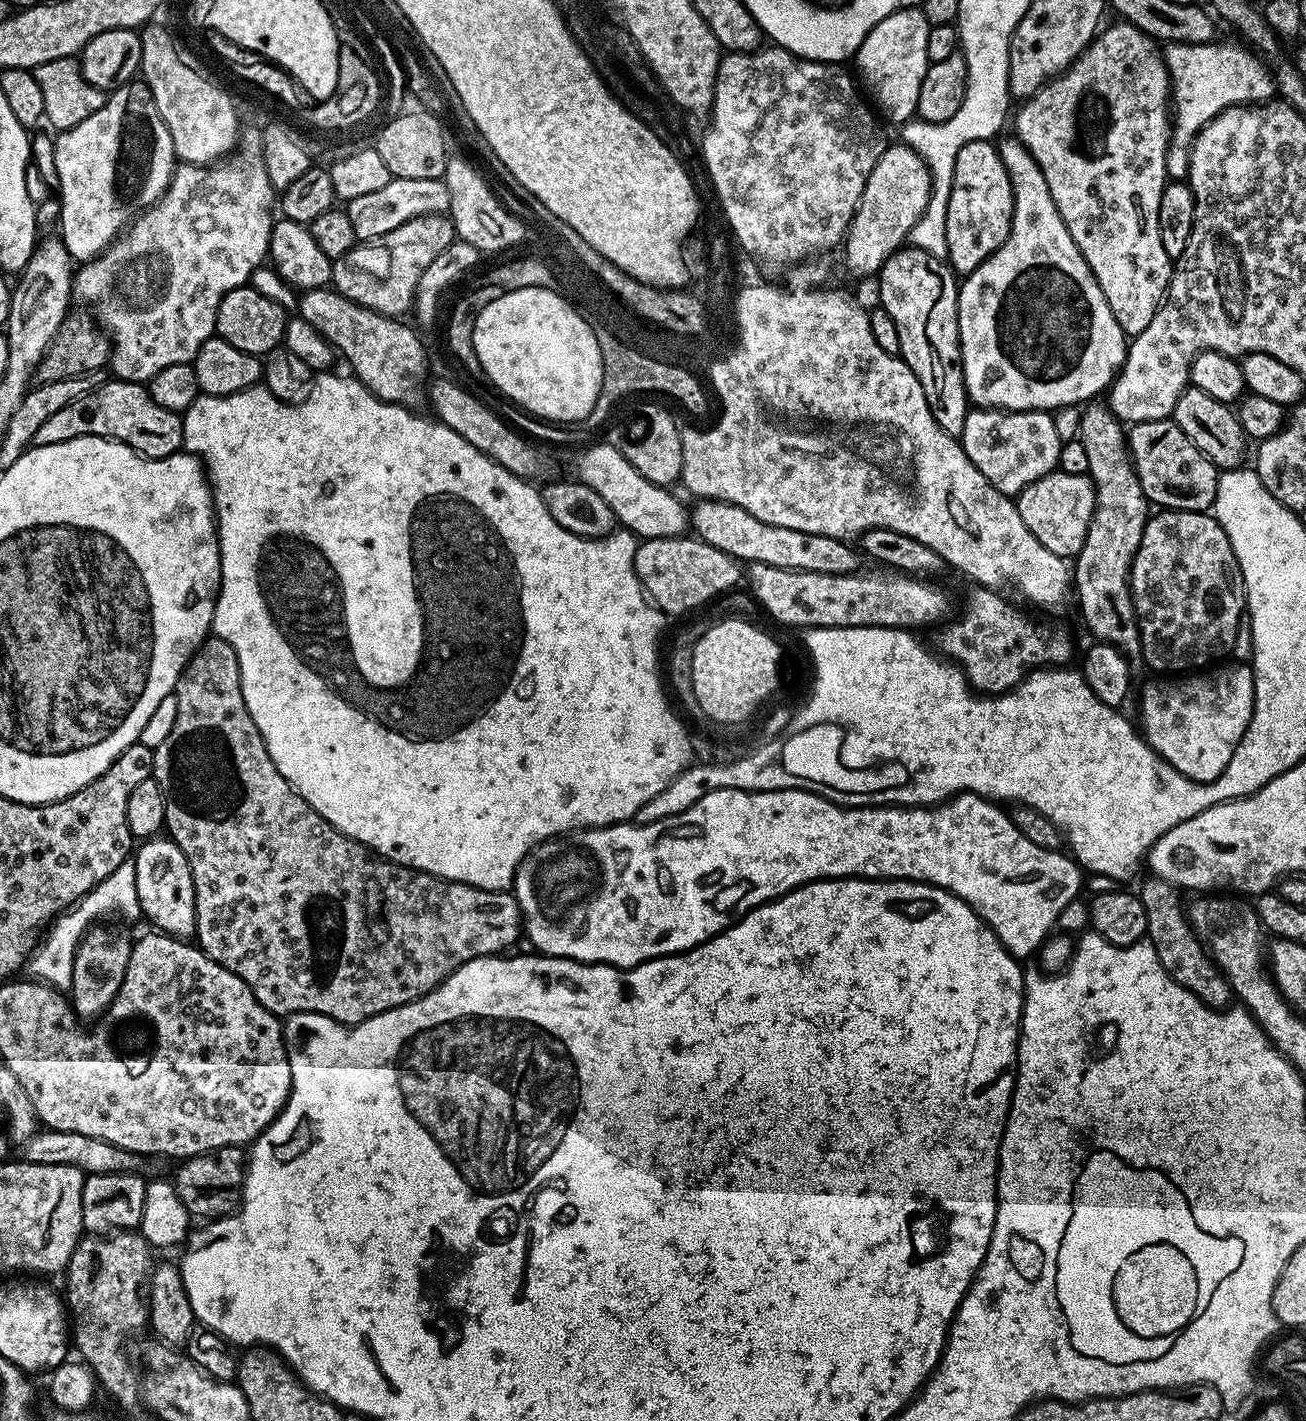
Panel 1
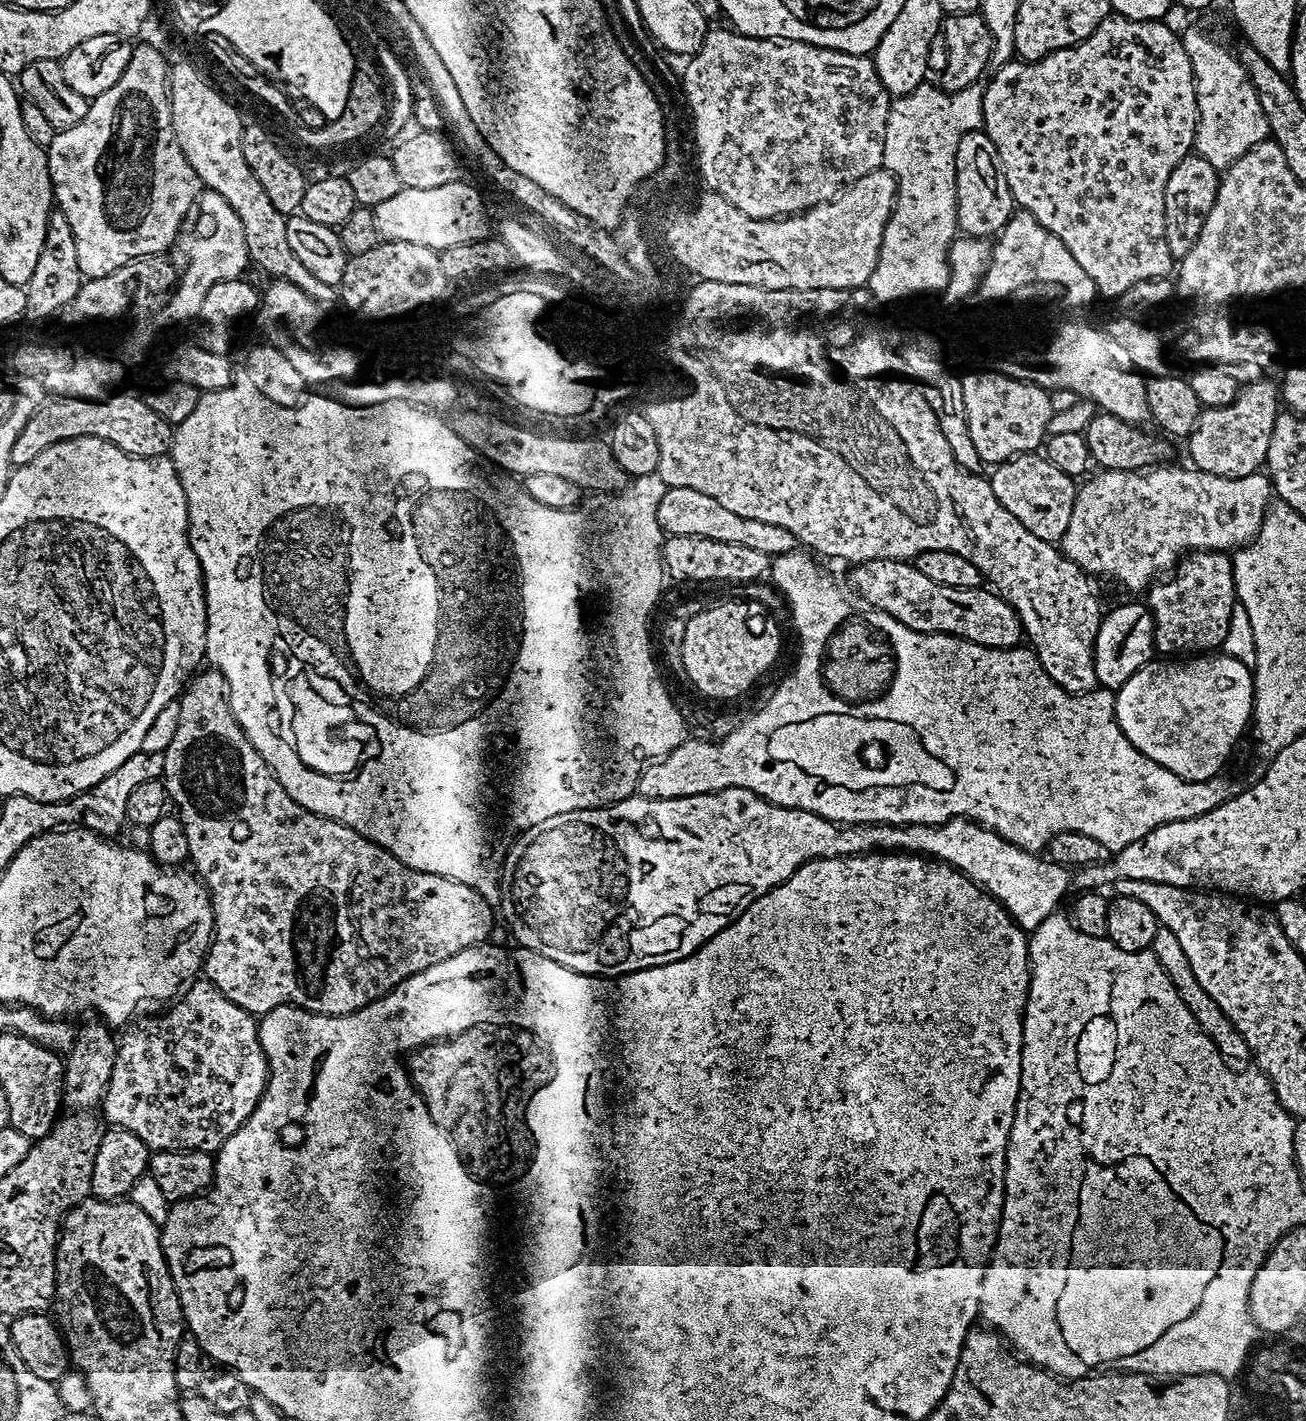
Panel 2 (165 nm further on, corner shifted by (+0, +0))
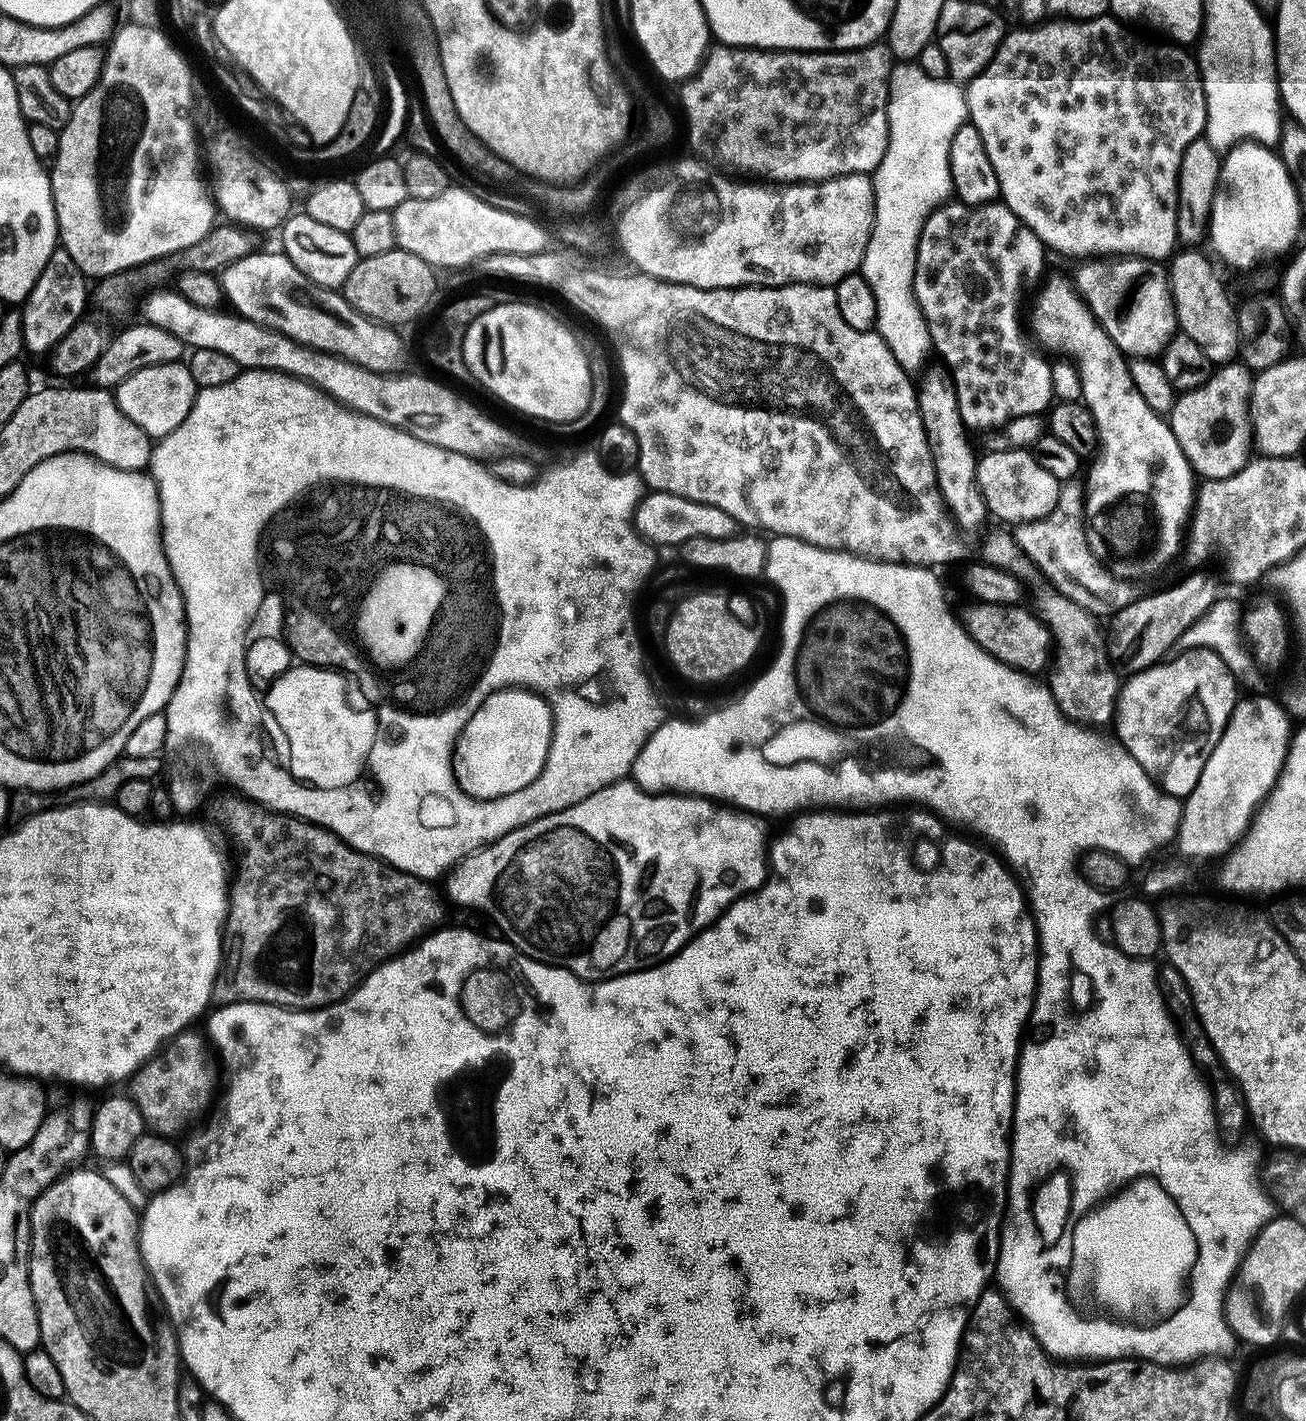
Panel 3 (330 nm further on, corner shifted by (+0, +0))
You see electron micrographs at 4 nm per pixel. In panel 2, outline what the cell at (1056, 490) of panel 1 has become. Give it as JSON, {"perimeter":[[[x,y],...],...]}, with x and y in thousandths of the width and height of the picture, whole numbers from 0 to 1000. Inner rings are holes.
{"perimeter":[[[785,319],[777,321],[776,324],[770,324],[759,330],[758,340],[764,353],[792,376],[792,379],[798,379],[803,381],[812,381],[819,369],[820,360],[822,359],[825,338],[820,335],[813,334],[810,328],[807,328],[799,320]]]}

